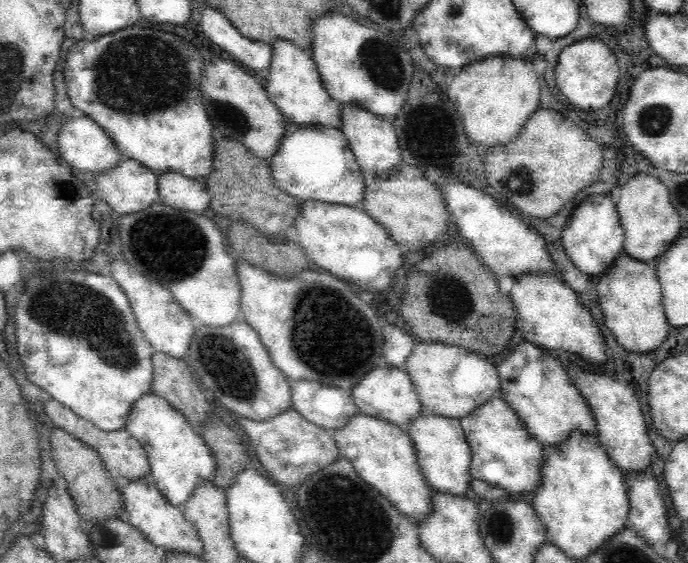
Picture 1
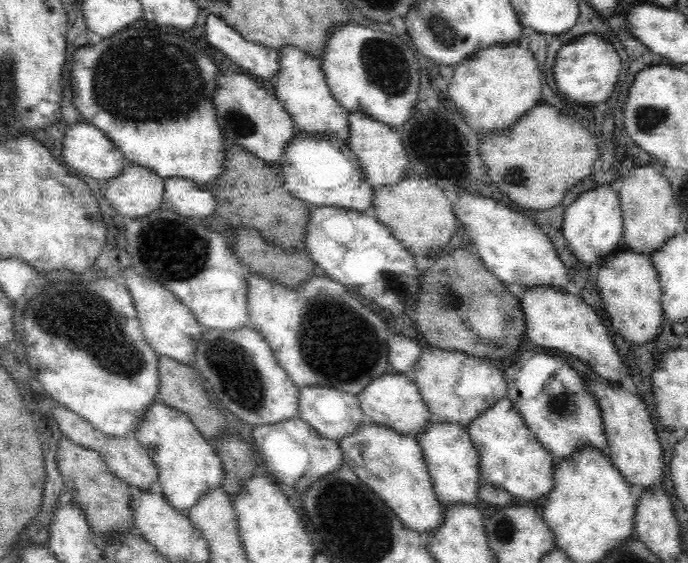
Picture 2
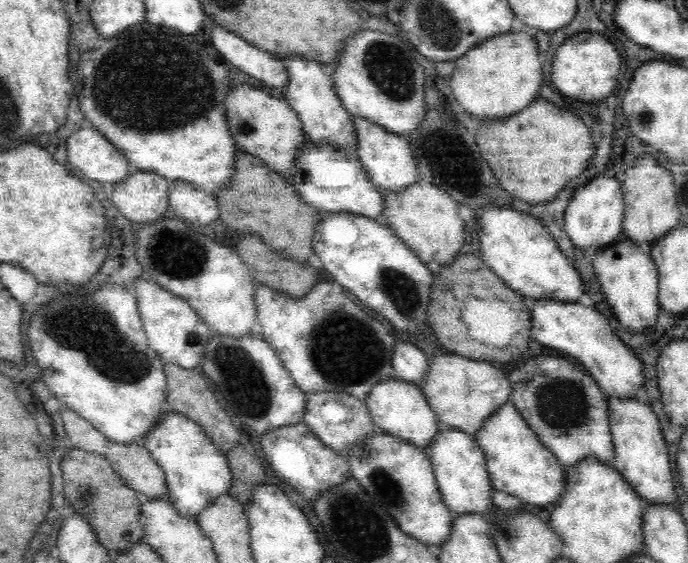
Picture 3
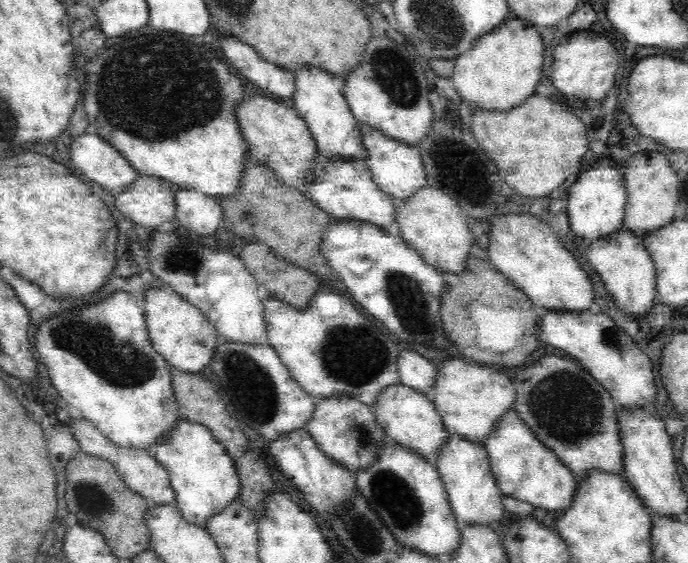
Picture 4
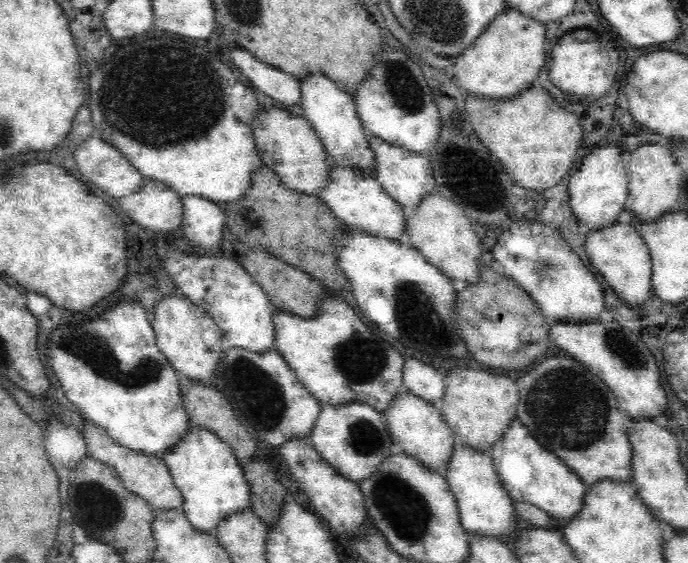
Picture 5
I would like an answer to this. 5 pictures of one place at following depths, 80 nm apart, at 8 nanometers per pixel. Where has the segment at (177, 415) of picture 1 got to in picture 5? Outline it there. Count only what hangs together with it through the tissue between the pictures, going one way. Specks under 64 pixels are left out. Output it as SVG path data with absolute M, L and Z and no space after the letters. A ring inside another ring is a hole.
M189 425L175 445L161 450L160 457L172 475L174 486L180 491L181 511L194 528L212 533L222 517L228 516L238 507L249 506L249 488L239 461L232 454L231 448L210 430Z

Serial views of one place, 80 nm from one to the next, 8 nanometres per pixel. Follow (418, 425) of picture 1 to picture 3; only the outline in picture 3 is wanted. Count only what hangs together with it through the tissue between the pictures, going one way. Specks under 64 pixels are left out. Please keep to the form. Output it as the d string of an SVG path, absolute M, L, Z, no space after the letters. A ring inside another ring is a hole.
M440 426L438 432L429 440L426 450L437 491L452 514L463 512L483 514L486 510L490 510L492 504L489 501L489 492L492 488L485 470L485 458L472 435L462 429Z

